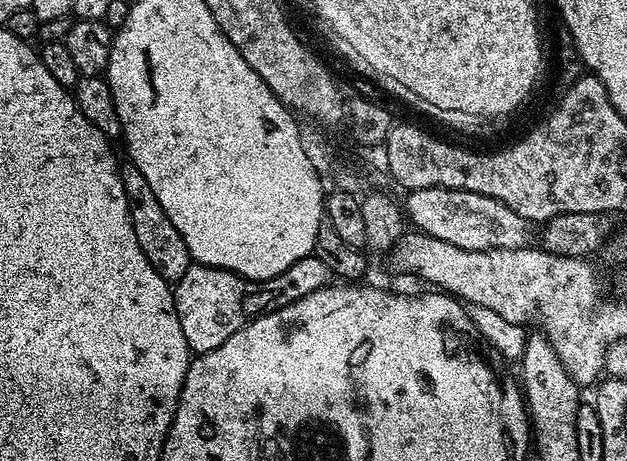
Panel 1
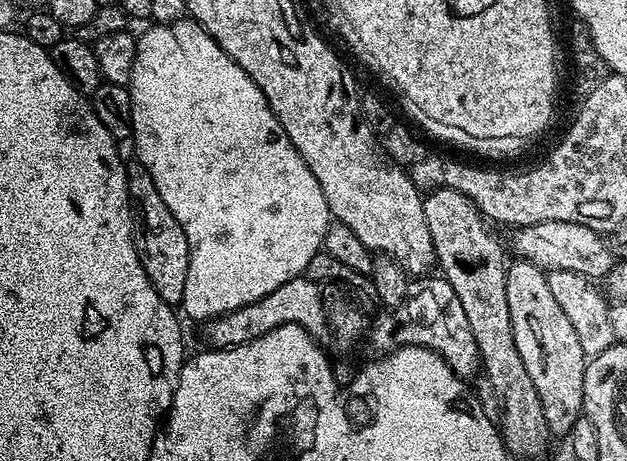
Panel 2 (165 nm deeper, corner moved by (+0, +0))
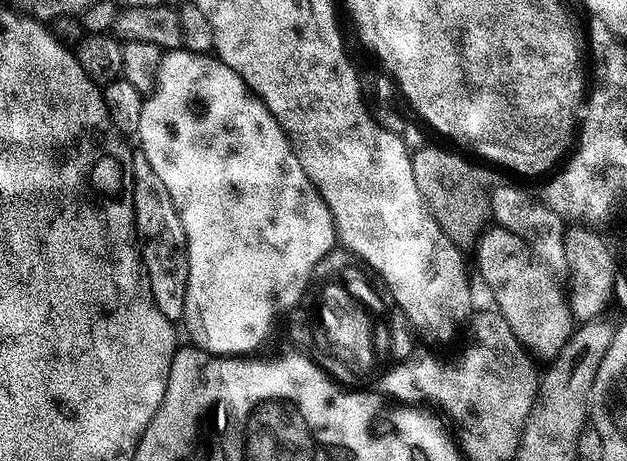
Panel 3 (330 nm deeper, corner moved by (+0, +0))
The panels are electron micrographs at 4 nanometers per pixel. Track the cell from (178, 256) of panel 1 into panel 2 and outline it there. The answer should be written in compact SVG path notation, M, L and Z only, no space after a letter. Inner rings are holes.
M135 158L129 159L126 167L128 198L132 202L132 237L136 253L142 262L142 270L146 270L146 278L150 278L154 290L158 290L158 298L173 306L183 305L186 274L190 266L186 234L182 234L178 218L170 214L170 206L162 202L162 194L158 194L158 186L154 186L154 178L150 178L150 170L146 170L146 166L142 166Z

